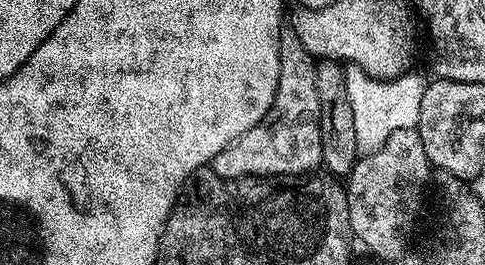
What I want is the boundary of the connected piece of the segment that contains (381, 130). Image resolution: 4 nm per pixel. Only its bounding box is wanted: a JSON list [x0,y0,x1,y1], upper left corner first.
[347,65,427,154]

